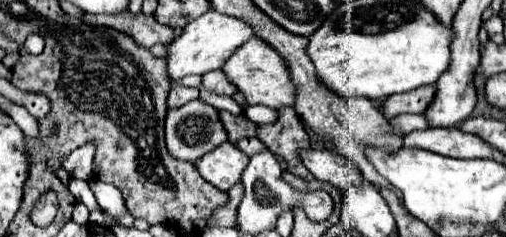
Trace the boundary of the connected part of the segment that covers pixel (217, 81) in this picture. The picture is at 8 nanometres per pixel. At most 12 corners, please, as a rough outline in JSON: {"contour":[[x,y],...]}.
{"contour":[[221,70],[207,72],[203,84],[207,90],[233,96],[237,88]]}

